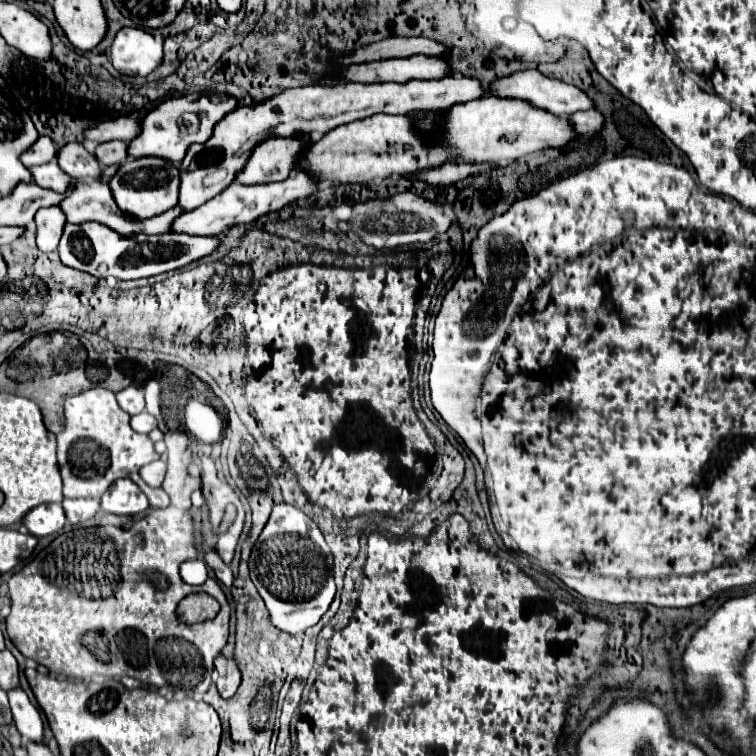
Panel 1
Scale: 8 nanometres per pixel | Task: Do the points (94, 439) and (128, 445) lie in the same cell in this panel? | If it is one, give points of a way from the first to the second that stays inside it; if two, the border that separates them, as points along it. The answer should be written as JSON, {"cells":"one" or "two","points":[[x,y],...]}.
{"cells":"one","points":[[112,438]]}

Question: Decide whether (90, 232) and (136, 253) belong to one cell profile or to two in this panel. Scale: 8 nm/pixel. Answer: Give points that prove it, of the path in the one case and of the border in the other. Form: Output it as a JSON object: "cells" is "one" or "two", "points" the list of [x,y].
{"cells":"one","points":[[122,246],[131,244]]}

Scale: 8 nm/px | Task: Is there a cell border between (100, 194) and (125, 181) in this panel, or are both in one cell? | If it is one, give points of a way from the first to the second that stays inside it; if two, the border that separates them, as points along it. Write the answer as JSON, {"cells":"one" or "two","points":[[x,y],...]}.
{"cells":"two","points":[[108,180],[117,206],[128,217],[143,220],[155,218],[156,215],[164,214],[164,211],[167,211],[170,207],[175,207],[177,204]]}

